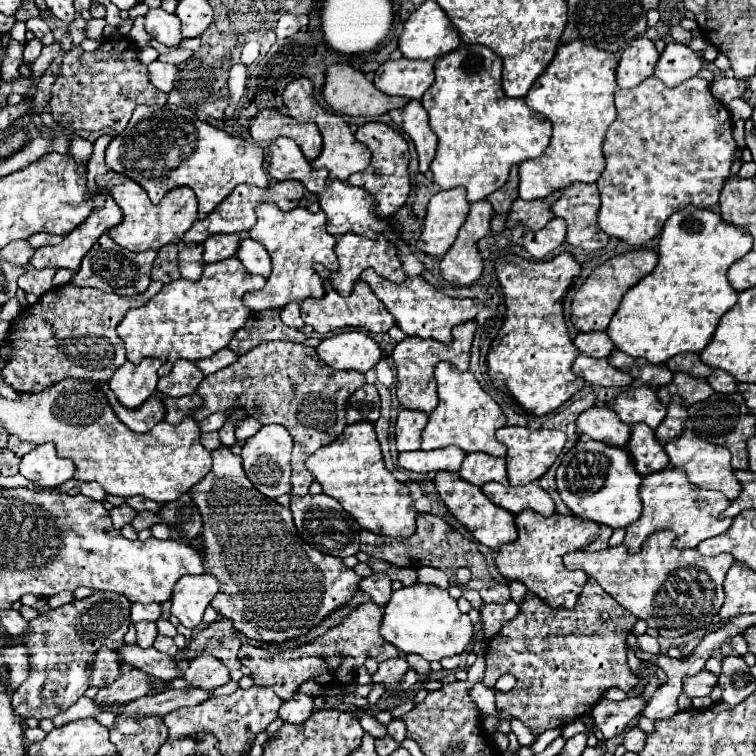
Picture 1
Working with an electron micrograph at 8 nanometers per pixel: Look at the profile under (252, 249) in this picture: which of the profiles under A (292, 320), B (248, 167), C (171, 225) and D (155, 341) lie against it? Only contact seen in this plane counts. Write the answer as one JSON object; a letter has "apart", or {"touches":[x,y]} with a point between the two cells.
{"A":"apart","B":"apart","C":"apart","D":{"touches":[247,269]}}

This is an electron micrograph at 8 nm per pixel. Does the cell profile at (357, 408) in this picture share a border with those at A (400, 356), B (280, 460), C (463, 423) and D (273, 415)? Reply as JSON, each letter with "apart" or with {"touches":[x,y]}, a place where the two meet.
{"A":"apart","B":"apart","C":"apart","D":{"touches":[346,402]}}

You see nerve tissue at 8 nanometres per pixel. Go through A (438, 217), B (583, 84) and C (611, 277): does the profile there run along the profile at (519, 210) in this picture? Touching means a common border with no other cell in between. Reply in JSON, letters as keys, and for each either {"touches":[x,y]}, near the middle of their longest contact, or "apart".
{"A":"apart","B":{"touches":[539,197]},"C":"apart"}

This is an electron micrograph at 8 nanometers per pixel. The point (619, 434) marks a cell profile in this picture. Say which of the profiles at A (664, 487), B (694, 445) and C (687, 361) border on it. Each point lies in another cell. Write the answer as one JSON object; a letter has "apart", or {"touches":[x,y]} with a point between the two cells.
{"A":"apart","B":"apart","C":"apart"}

